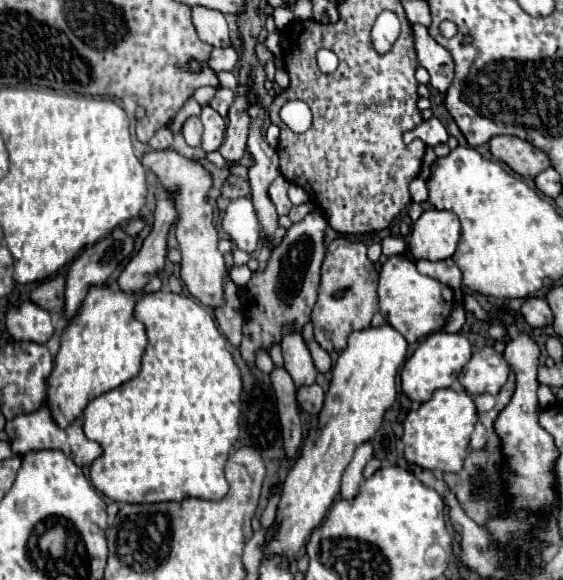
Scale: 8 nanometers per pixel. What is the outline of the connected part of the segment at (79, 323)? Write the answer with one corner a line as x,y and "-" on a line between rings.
153,277
143,293
109,291
107,287
91,287
83,299
77,315
69,321
61,335
61,347
55,355
53,371
47,377
45,405
51,411
53,421
65,429
81,417
85,405
119,387
139,373
141,357
147,345
147,333
143,323
133,317
135,303
145,295
161,289
161,279

